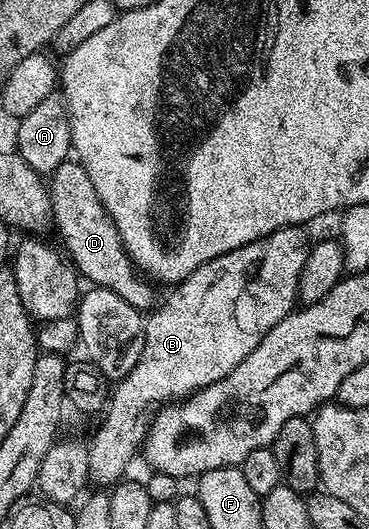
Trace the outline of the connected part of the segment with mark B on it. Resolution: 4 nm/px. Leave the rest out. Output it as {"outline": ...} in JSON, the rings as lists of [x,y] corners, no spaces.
{"outline":[[[304,227],[280,228],[275,230],[270,236],[259,238],[255,242],[251,242],[247,246],[239,246],[239,250],[231,250],[227,254],[223,254],[219,258],[215,258],[211,262],[207,262],[203,266],[199,266],[199,270],[192,272],[187,279],[182,280],[180,284],[172,289],[173,292],[166,298],[165,302],[160,304],[148,313],[145,321],[145,341],[143,342],[143,354],[139,354],[139,362],[135,366],[135,370],[131,370],[131,374],[127,374],[127,378],[116,381],[112,385],[111,395],[108,397],[107,407],[104,409],[103,415],[100,417],[101,425],[97,428],[97,433],[93,437],[88,437],[89,446],[89,479],[97,486],[112,486],[126,475],[125,467],[133,460],[133,455],[142,451],[145,443],[145,434],[149,431],[150,421],[141,417],[141,411],[144,408],[150,410],[156,409],[158,406],[172,404],[178,400],[184,400],[190,396],[192,392],[197,392],[200,388],[211,386],[215,382],[219,382],[219,378],[227,378],[227,374],[231,374],[231,370],[235,370],[235,366],[239,366],[239,362],[243,362],[243,358],[247,358],[247,354],[251,354],[251,350],[255,350],[255,346],[259,346],[259,342],[263,342],[263,338],[267,334],[267,330],[271,330],[271,326],[275,326],[282,318],[294,311],[295,305],[298,303],[297,287],[299,286],[300,275],[303,274],[304,263],[307,262],[309,250],[311,247],[311,239],[305,233]]]}

